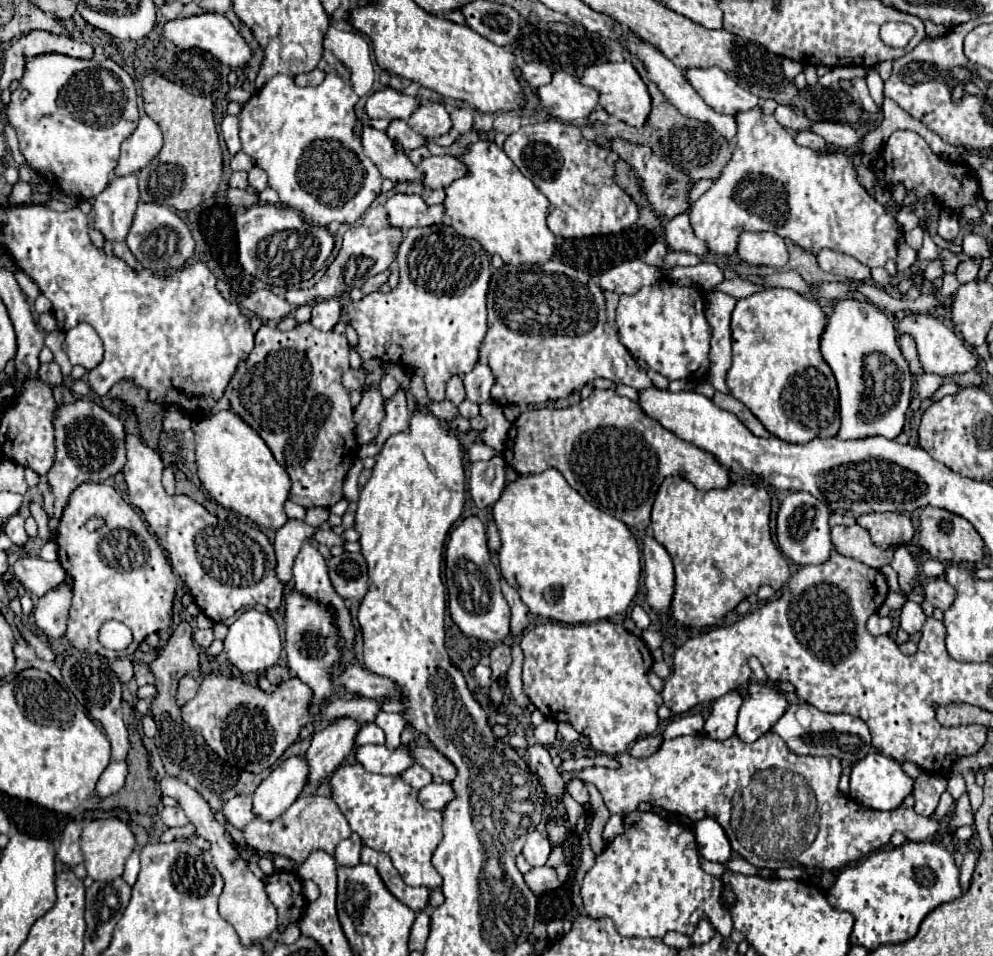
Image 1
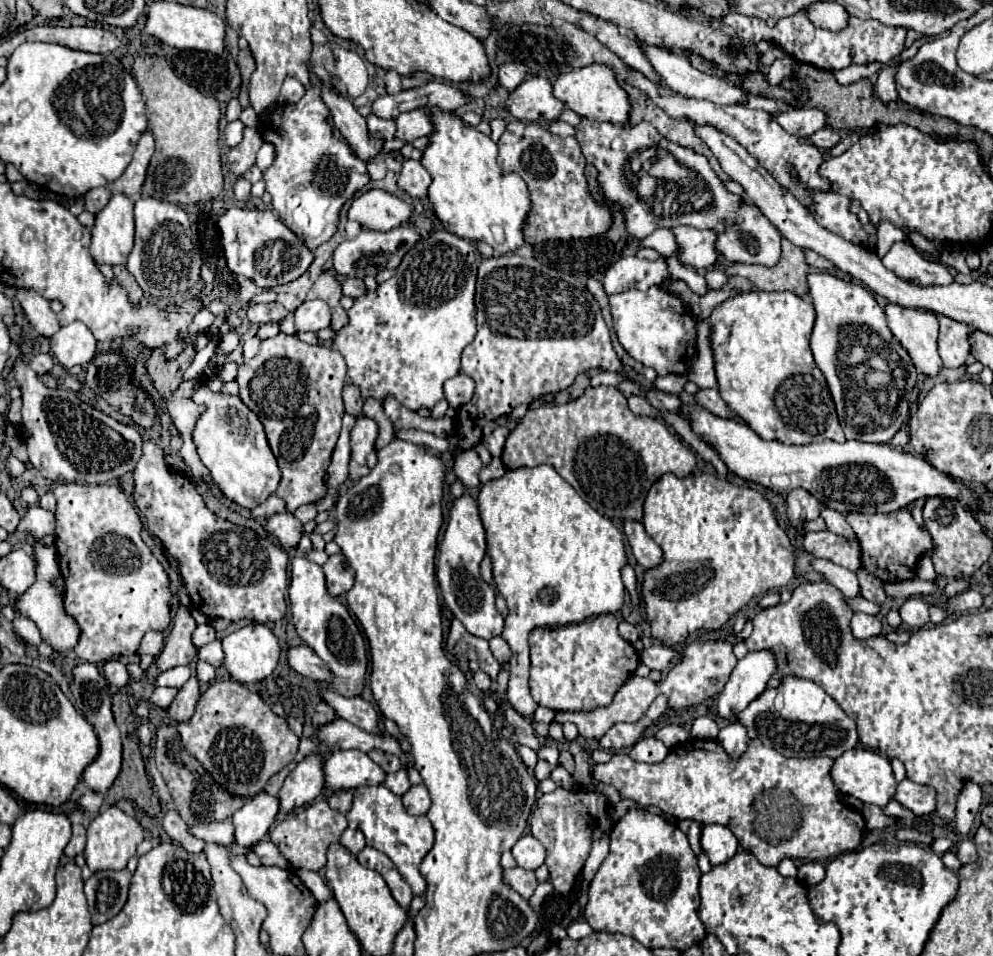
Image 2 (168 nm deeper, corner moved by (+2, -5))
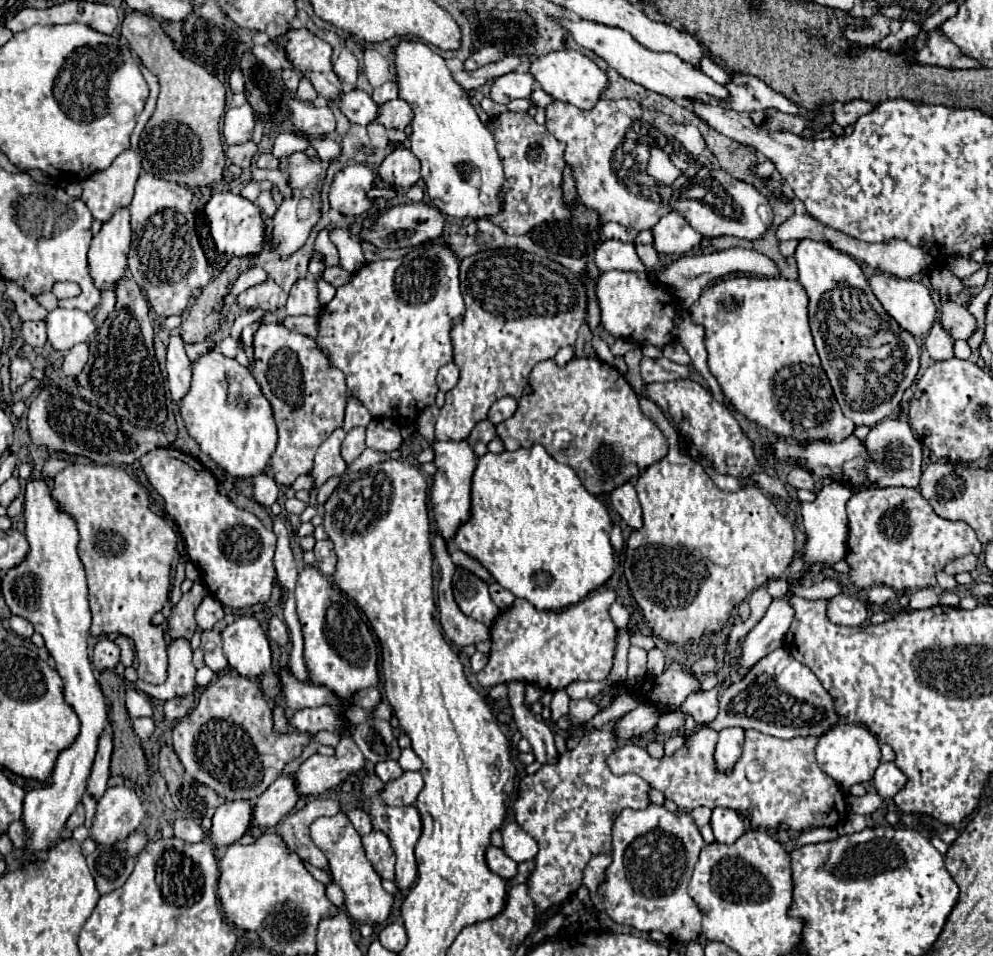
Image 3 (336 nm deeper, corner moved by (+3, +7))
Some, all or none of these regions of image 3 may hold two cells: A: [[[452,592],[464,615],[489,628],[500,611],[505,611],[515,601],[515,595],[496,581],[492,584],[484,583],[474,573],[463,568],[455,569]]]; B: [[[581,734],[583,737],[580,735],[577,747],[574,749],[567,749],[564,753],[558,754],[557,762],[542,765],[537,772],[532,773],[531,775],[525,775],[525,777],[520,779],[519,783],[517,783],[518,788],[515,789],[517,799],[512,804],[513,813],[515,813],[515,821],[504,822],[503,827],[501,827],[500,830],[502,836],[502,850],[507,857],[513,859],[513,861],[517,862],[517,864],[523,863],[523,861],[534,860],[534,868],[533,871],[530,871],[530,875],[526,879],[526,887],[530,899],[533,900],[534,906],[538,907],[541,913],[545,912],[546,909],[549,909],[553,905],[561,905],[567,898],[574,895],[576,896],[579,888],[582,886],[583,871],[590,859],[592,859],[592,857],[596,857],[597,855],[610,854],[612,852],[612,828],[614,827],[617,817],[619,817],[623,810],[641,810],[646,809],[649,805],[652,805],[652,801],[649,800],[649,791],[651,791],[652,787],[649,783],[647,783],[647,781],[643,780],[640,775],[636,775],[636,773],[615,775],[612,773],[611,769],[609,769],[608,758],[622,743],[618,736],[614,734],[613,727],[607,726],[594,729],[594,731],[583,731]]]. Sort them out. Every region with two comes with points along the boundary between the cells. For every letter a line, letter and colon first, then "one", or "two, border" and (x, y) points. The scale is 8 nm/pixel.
A: two, border (488, 584), (487, 590), (490, 598), (500, 610)
B: two, border (515, 821), (536, 842), (537, 851), (534, 859)

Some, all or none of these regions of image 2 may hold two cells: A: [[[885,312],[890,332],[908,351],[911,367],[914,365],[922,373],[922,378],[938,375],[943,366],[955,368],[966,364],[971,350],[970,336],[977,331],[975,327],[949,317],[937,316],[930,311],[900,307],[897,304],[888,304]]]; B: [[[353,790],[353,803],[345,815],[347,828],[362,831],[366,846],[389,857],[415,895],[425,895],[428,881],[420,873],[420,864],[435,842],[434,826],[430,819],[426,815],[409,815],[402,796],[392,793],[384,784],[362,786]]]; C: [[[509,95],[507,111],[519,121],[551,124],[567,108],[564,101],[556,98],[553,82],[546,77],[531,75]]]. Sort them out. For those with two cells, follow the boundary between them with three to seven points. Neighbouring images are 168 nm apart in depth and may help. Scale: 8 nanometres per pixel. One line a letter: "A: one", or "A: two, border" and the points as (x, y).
A: two, border (938, 316), (937, 347), (943, 365)
B: one
C: one

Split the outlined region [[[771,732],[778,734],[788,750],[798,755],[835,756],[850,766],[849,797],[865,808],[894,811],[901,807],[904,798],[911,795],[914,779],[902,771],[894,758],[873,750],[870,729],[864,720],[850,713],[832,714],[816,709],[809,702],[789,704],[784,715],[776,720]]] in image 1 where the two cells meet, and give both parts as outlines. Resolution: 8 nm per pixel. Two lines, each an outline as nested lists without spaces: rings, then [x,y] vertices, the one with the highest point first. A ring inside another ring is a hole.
[[[809,702],[789,704],[784,715],[772,725],[771,732],[778,734],[788,750],[798,755],[835,756],[844,763],[854,763],[873,750],[870,729],[864,720],[850,713],[824,712]]]
[[[871,750],[864,758],[854,763],[846,763],[850,766],[850,784],[848,785],[849,797],[865,808],[879,811],[894,811],[901,807],[904,798],[911,795],[914,779],[909,778],[902,771],[901,764],[894,758],[884,756],[881,752]]]

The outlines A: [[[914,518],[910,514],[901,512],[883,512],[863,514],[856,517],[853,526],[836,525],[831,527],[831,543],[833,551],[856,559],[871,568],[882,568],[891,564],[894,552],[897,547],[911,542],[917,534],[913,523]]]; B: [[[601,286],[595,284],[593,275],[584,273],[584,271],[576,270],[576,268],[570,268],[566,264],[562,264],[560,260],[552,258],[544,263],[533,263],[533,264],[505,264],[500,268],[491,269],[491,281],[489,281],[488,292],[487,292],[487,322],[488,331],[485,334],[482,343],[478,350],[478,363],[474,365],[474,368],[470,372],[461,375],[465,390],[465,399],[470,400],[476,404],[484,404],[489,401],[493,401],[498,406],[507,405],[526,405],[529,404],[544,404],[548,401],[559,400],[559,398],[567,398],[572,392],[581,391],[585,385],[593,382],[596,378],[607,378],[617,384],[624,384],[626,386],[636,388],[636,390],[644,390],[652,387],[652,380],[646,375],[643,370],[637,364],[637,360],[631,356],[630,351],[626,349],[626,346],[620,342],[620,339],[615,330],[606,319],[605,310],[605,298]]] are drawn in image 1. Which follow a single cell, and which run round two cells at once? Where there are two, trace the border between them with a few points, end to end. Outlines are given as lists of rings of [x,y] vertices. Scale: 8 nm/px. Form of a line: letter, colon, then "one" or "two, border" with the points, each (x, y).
A: two, border (855, 524), (858, 523), (867, 532), (874, 544), (882, 548), (892, 545), (897, 546)
B: two, border (478, 363), (484, 363), (493, 374), (494, 380), (490, 388), (491, 400)

